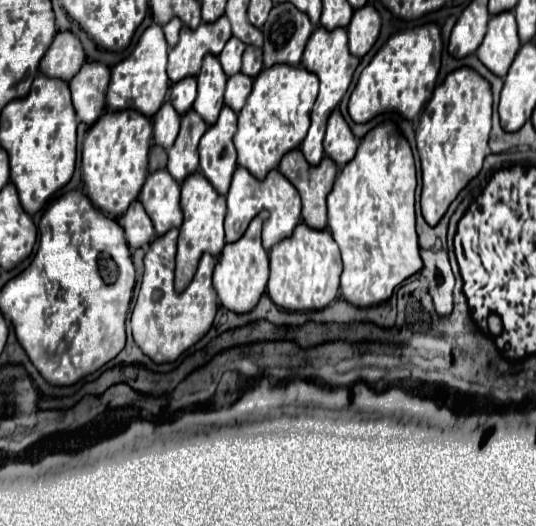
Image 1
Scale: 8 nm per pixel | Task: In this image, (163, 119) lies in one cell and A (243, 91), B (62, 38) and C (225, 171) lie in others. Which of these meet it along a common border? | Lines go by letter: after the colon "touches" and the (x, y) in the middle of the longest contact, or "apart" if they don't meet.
A: apart
B: apart
C: apart

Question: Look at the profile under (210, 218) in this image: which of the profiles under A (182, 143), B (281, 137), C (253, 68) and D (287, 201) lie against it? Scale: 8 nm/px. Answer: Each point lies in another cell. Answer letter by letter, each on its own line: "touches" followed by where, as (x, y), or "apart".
A: touches (189, 175)
B: apart
C: apart
D: touches (224, 219)

